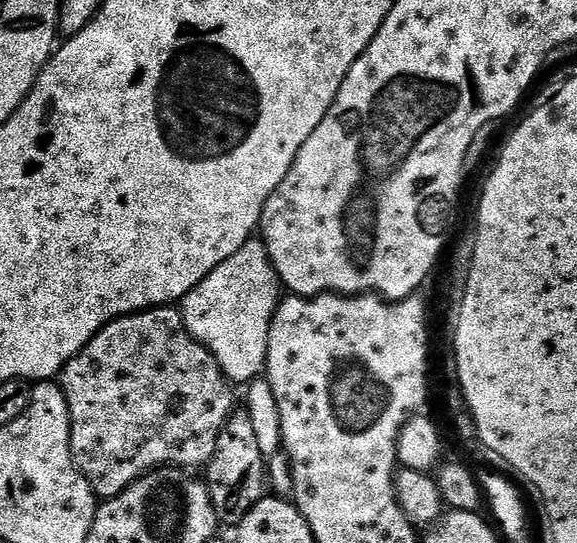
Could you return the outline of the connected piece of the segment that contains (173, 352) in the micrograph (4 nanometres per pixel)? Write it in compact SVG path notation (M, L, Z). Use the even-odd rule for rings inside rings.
M153 306L151 310L137 310L135 314L123 314L113 322L108 322L88 343L75 354L58 375L58 385L68 401L70 412L70 448L72 459L80 469L81 476L90 484L90 488L97 499L107 500L116 498L132 482L137 482L143 474L157 468L193 468L192 466L207 467L212 458L212 448L216 444L216 437L220 430L228 423L234 409L232 390L227 378L220 370L218 360L204 347L197 338L193 338L187 330L182 328L182 314L172 306Z

